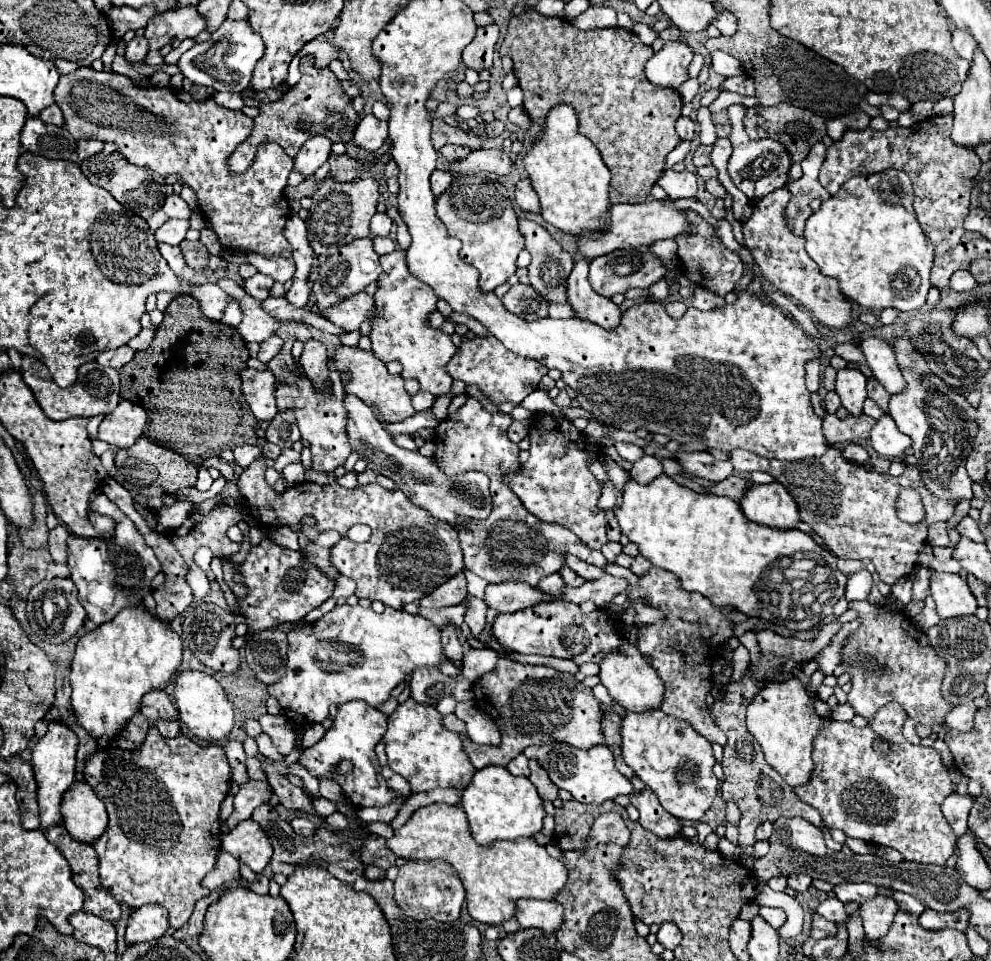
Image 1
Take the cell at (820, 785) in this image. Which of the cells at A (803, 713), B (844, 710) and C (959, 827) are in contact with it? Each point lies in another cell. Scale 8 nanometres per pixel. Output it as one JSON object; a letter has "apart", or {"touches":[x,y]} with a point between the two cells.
{"A":{"touches":[811,756]},"B":{"touches":[839,720]},"C":{"touches":[944,817]}}

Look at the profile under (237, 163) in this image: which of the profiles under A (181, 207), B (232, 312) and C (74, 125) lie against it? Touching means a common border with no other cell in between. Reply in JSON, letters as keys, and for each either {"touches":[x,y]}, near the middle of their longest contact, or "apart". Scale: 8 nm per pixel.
{"A":"apart","B":"apart","C":{"touches":[255,151]}}

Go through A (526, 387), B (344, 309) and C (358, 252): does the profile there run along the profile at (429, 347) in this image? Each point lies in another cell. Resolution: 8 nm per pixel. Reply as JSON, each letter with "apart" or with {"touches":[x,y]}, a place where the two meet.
{"A":{"touches":[447,363]},"B":{"touches":[374,308]},"C":{"touches":[381,268]}}

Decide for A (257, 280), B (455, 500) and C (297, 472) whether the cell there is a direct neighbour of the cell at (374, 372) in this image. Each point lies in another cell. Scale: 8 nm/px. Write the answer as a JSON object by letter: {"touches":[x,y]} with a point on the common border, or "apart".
{"A":"apart","B":{"touches":[359,399]},"C":"apart"}

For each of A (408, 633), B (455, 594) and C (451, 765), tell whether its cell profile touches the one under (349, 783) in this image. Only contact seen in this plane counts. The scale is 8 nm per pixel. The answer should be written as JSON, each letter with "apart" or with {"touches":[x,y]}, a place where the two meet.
{"A":{"touches":[359,699]},"B":"apart","C":{"touches":[386,728]}}

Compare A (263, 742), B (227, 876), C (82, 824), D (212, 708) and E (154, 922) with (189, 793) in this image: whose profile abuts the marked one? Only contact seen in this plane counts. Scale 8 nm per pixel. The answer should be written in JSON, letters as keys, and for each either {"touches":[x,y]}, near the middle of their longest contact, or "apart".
{"A":"apart","B":{"touches":[209,872]},"C":{"touches":[105,809]},"D":{"touches":[210,743]},"E":{"touches":[162,908]}}

